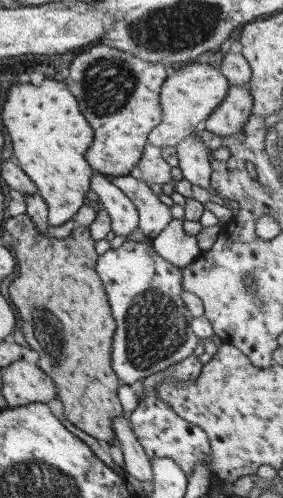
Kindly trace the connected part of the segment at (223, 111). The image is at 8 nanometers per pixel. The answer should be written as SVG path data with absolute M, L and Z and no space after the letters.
M230 85L225 99L205 120L206 130L223 137L241 131L252 105L253 98L247 86Z

